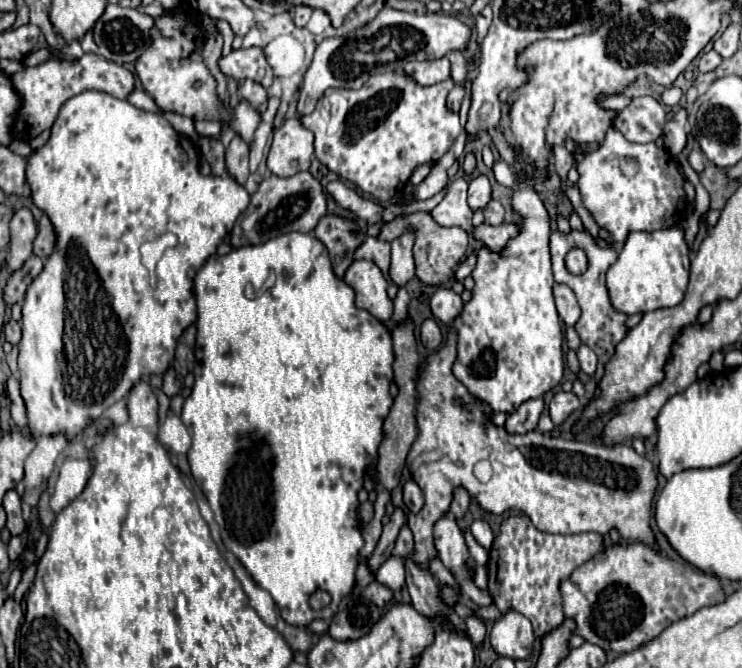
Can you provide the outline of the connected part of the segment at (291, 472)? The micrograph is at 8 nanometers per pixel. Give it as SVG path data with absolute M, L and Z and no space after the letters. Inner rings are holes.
M288 233L260 247L240 247L230 251L228 255L212 255L194 279L194 293L196 293L196 327L198 327L194 347L194 387L188 399L184 401L182 409L182 423L192 435L192 447L188 449L188 463L192 477L200 485L202 493L206 495L214 511L214 519L220 527L224 545L240 559L240 563L246 567L246 571L252 575L258 587L272 595L284 621L298 627L306 627L314 619L330 621L338 611L342 597L348 595L350 589L354 587L358 551L364 545L356 517L358 489L364 483L364 473L368 465L376 465L376 451L382 439L382 423L392 407L390 397L392 363L394 363L392 335L384 327L384 323L380 323L368 311L358 309L354 305L354 291L342 279L336 279L332 265L328 263L328 251L324 251L324 245L314 235ZM270 271L276 273L274 287L268 289L266 295L248 299L244 293L246 285L252 285L256 291L262 289ZM316 589L326 589L332 597L330 605L320 611L314 611L308 603L310 595Z

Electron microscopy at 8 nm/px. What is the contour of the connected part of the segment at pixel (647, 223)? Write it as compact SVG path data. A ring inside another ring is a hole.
M614 127L608 129L604 143L588 153L584 161L578 163L580 179L576 187L582 197L582 205L590 211L598 227L604 227L614 243L624 243L628 231L656 231L664 225L674 225L680 221L680 211L684 207L684 177L674 163L674 157L666 149L658 149L654 143L630 143ZM632 155L638 159L638 171L626 177L620 171L620 161Z

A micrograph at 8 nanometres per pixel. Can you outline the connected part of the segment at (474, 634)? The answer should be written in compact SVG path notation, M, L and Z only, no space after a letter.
M470 615L470 617L466 619L466 627L468 627L468 635L472 637L474 645L480 647L480 645L482 645L482 639L484 639L484 635L486 635L486 627L484 627L482 620L479 620L476 615Z

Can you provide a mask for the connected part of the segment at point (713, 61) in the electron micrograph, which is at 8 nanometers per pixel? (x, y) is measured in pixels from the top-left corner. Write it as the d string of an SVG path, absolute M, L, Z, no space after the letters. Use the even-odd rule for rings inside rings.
M712 49L712 51L708 51L708 53L702 53L702 57L700 57L700 65L698 65L698 69L700 69L700 73L706 73L706 71L714 71L718 65L722 63L722 57Z

